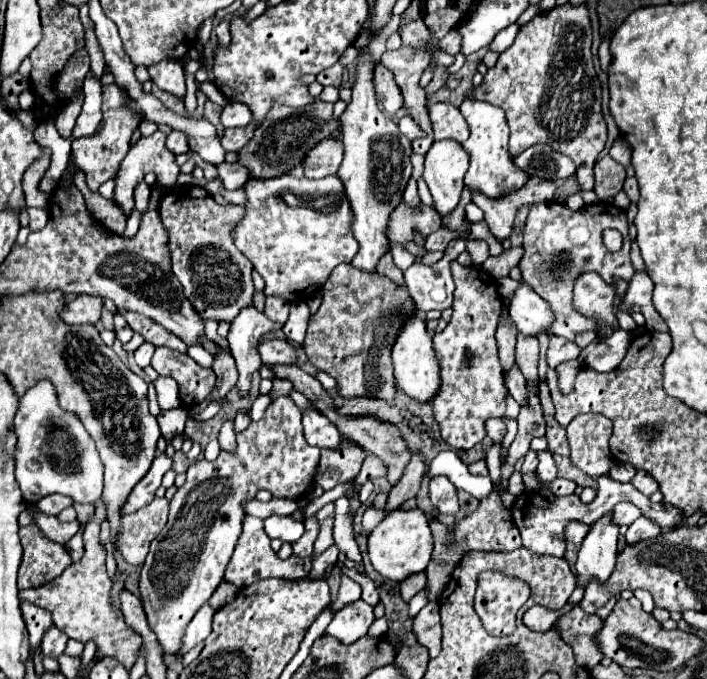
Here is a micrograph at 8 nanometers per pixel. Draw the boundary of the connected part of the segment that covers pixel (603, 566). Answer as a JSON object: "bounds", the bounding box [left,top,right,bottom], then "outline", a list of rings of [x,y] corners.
{"bounds":[575,513,619,589],"outline":[[[609,513],[601,517],[597,525],[591,527],[579,549],[579,557],[575,563],[579,587],[585,589],[591,579],[597,579],[601,585],[607,583],[615,567],[617,537],[619,537],[619,525],[609,523]]]}

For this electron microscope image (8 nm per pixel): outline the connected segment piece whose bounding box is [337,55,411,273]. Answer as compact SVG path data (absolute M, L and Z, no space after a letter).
M369 55L359 57L357 65L357 81L353 87L353 99L341 115L343 123L343 147L345 157L337 171L345 185L345 193L353 207L353 235L359 241L359 251L353 257L351 265L361 271L375 271L377 261L387 251L385 249L385 225L389 221L389 213L395 209L397 201L403 197L403 189L411 177L411 143L399 131L397 123L385 117L377 107L375 91L373 91L373 69Z

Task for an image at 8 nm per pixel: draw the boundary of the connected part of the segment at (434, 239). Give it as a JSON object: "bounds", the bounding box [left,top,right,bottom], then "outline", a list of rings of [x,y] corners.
{"bounds":[425,227,461,251],"outline":[[[441,227],[439,231],[435,231],[433,235],[427,237],[427,241],[425,241],[425,249],[427,249],[427,251],[443,251],[443,249],[449,245],[449,241],[453,241],[453,239],[457,239],[457,237],[461,237],[459,231]]]}

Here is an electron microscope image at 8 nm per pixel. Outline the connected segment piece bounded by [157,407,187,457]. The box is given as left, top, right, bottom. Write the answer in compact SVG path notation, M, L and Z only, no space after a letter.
M181 407L179 409L173 409L173 411L161 411L161 415L157 417L157 421L159 421L159 427L161 427L161 435L167 441L165 453L169 457L173 457L175 449L171 445L171 441L173 441L173 437L183 435L185 421L187 421L187 411L181 409Z

